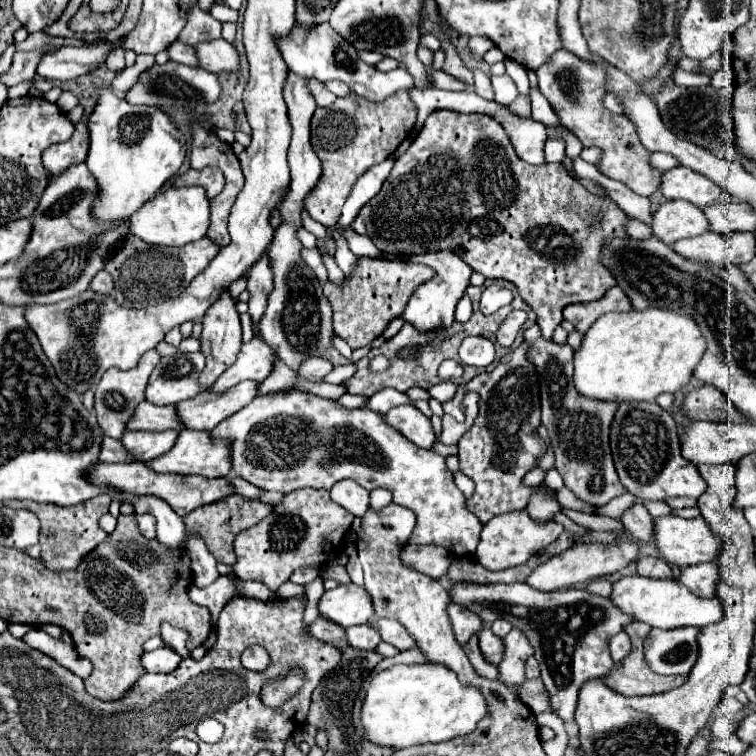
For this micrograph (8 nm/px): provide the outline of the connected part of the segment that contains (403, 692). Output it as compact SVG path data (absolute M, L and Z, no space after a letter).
M426 662L426 664L412 664L412 666L398 664L378 672L366 692L360 722L364 728L366 740L388 748L408 748L408 746L426 744L426 742L446 742L456 736L470 734L486 714L488 714L488 708L484 704L484 696L476 688L464 686L456 678L456 674L446 666Z

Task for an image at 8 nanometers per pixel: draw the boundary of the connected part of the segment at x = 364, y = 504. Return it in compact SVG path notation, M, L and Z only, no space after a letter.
M350 480L336 482L330 490L330 498L332 502L340 504L342 508L350 510L354 516L360 516L360 518L370 508L370 492Z

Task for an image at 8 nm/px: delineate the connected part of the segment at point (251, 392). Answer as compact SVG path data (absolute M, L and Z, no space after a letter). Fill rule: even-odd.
M246 380L222 394L202 392L198 394L198 398L178 402L178 422L182 422L182 428L188 430L212 430L224 418L246 406L256 396L256 390L258 382Z

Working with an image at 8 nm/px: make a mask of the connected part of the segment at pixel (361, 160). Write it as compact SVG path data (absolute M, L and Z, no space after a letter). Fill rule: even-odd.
M400 90L384 102L370 102L356 94L348 94L328 108L316 108L312 118L312 148L322 162L322 176L318 186L306 194L306 210L310 216L324 226L338 222L340 210L356 180L370 166L392 156L400 142L414 130L414 124L416 106L406 90Z

